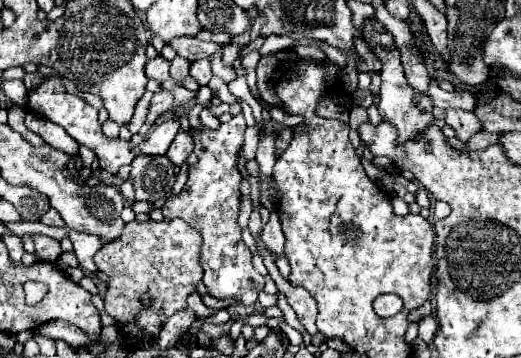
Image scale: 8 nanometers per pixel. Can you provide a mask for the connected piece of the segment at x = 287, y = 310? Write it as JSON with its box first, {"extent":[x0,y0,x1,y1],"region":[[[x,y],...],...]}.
{"extent":[277,292,305,333],"region":[[[278,292],[278,298],[277,298],[277,305],[281,309],[286,323],[298,330],[300,333],[303,333],[305,331],[304,326],[300,323],[299,319],[296,316],[296,313],[294,310],[291,308],[291,306],[288,304],[287,300],[285,300],[285,296],[281,293]]]}

